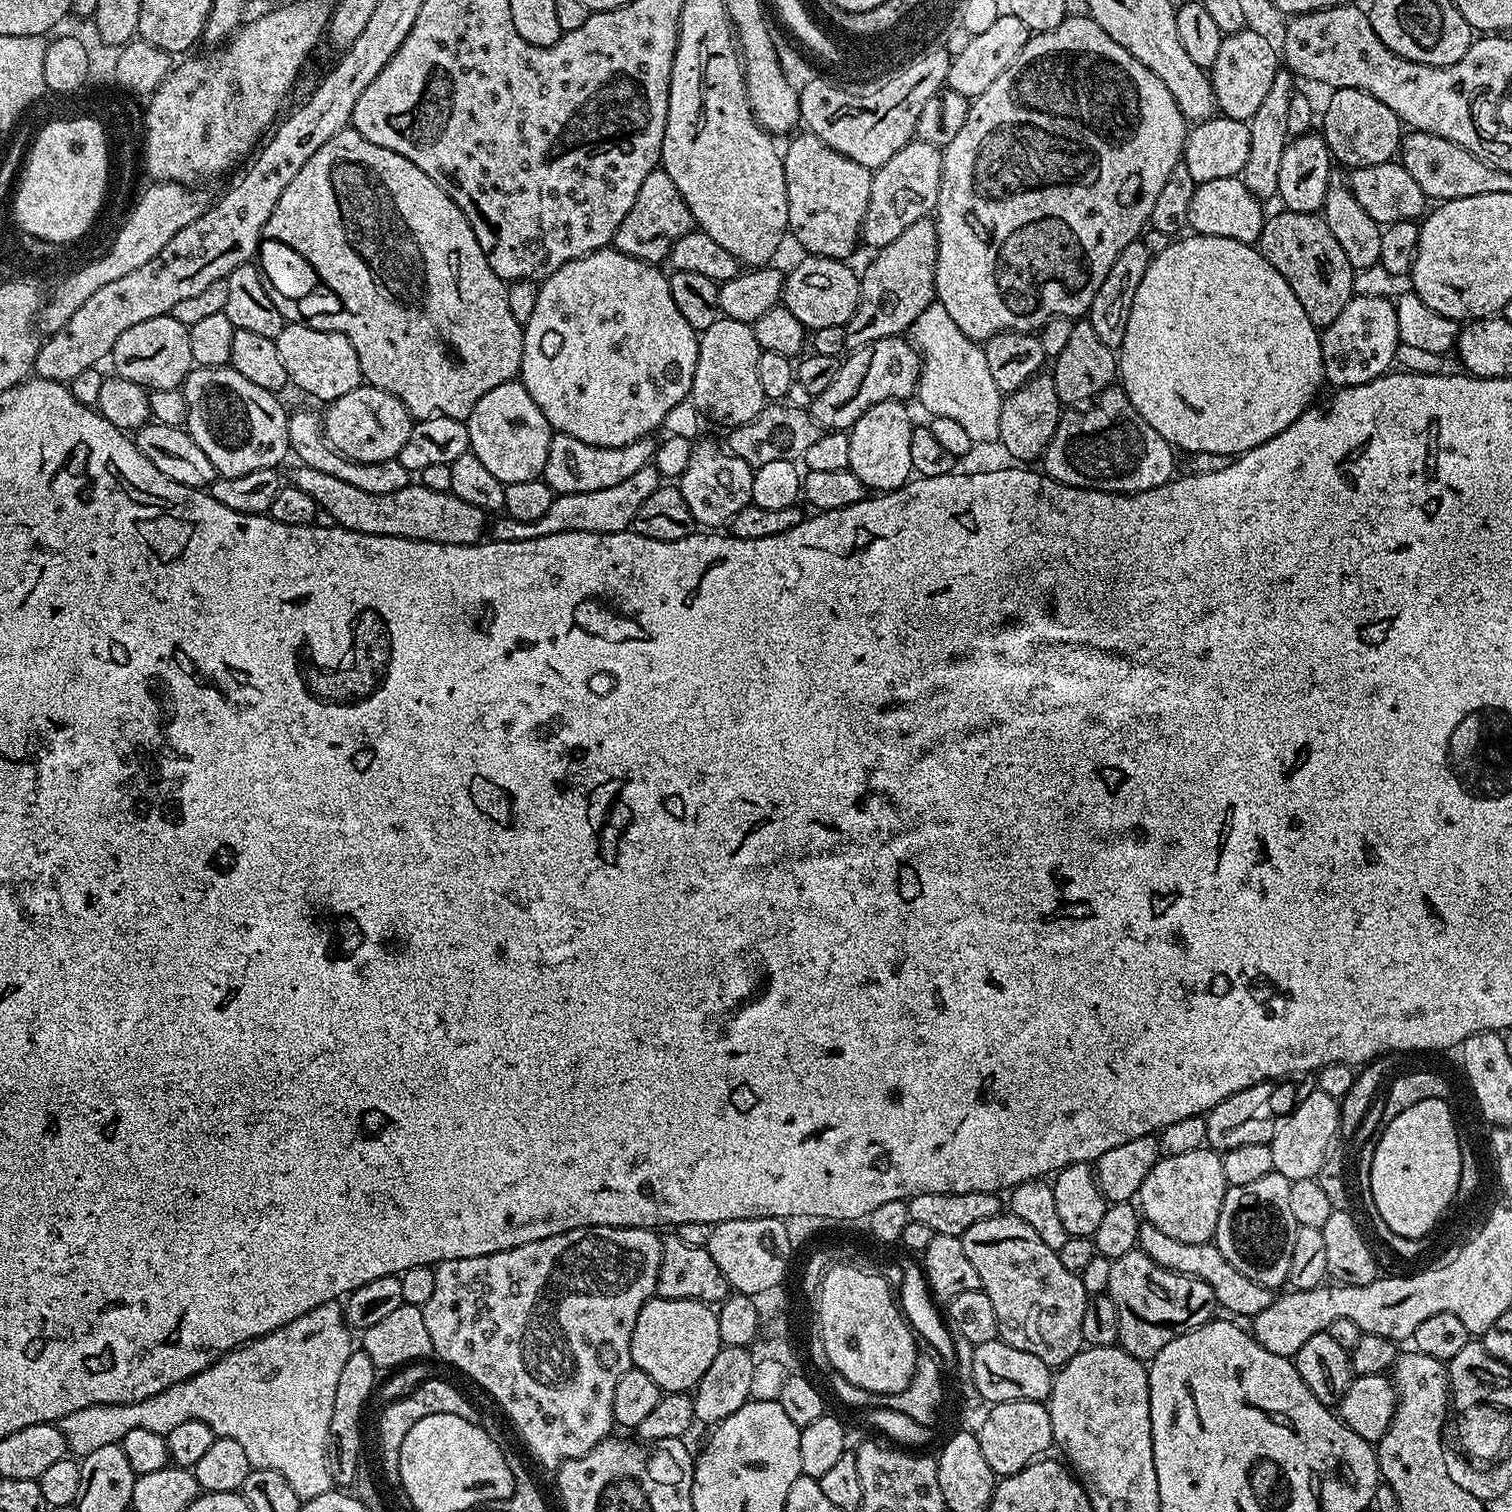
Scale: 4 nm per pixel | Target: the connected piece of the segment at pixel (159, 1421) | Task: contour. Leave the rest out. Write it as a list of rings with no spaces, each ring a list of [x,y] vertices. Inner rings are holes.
[[[336,1302],[323,1304],[306,1314],[302,1314],[302,1318],[294,1318],[294,1322],[290,1322],[270,1334],[260,1336],[256,1340],[250,1340],[247,1344],[240,1345],[239,1348],[233,1348],[225,1356],[219,1356],[206,1370],[202,1370],[198,1374],[162,1390],[160,1394],[154,1394],[149,1400],[134,1402],[133,1404],[99,1404],[98,1406],[90,1406],[86,1410],[74,1410],[74,1414],[63,1416],[60,1419],[58,1427],[68,1444],[69,1453],[73,1457],[83,1458],[94,1450],[99,1450],[102,1446],[119,1444],[120,1439],[130,1430],[154,1430],[154,1434],[167,1436],[170,1430],[174,1430],[174,1426],[182,1426],[182,1422],[187,1420],[206,1422],[206,1426],[210,1426],[210,1430],[217,1438],[234,1438],[234,1442],[239,1442],[242,1445],[242,1451],[246,1453],[246,1458],[250,1458],[253,1468],[278,1470],[278,1474],[282,1474],[282,1478],[286,1478],[286,1482],[290,1482],[294,1494],[298,1494],[298,1498],[302,1502],[310,1498],[318,1498],[318,1494],[326,1494],[333,1491],[334,1488],[334,1484],[332,1484],[334,1474],[328,1468],[328,1435],[330,1434],[330,1418],[334,1414],[334,1394],[338,1390],[338,1378],[342,1375],[342,1366],[346,1366],[346,1358],[350,1358],[350,1354],[354,1350],[352,1335],[354,1335],[354,1332],[345,1317],[343,1307]]]

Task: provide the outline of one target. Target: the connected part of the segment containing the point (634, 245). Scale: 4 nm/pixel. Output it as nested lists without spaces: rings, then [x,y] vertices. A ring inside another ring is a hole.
[[[657,166],[650,174],[646,174],[646,179],[642,181],[634,198],[634,206],[630,206],[626,218],[622,218],[622,226],[618,226],[612,244],[630,258],[659,265],[667,261],[672,243],[682,238],[682,234],[693,231],[693,228],[692,215],[678,186],[674,186],[674,178],[670,178],[670,174],[666,174],[663,167]]]

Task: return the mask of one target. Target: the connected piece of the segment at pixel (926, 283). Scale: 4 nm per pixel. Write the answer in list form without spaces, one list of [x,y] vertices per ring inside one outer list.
[[[925,218],[914,222],[914,226],[906,226],[906,230],[902,230],[902,234],[898,234],[898,238],[894,238],[894,242],[890,242],[885,248],[879,249],[875,253],[876,256],[868,265],[865,266],[864,272],[859,273],[860,278],[860,301],[854,310],[854,314],[850,318],[850,322],[845,324],[844,329],[844,346],[845,349],[855,350],[864,348],[867,344],[873,344],[875,340],[884,340],[887,336],[898,336],[907,333],[912,327],[912,323],[918,318],[918,314],[922,314],[922,310],[926,310],[926,306],[930,306],[936,300],[936,259],[938,258],[938,234],[936,233],[936,221],[932,218]]]

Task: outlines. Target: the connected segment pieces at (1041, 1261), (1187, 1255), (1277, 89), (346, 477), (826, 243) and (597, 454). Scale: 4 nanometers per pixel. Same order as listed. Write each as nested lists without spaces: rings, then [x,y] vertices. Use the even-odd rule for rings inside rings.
[[[1011,1214],[986,1218],[986,1222],[974,1222],[974,1226],[970,1226],[970,1230],[959,1238],[962,1250],[966,1250],[966,1258],[970,1258],[974,1270],[978,1270],[982,1291],[994,1306],[999,1339],[1014,1346],[1014,1350],[1026,1350],[1026,1354],[1042,1358],[1042,1362],[1049,1366],[1063,1366],[1079,1354],[1084,1344],[1082,1314],[1086,1314],[1090,1294],[1082,1286],[1079,1275],[1062,1266],[1060,1253],[1050,1250],[1050,1246],[1046,1246],[1046,1242],[1034,1234],[1032,1227],[1026,1226],[1022,1218]]]
[[[1144,1222],[1141,1223],[1138,1230],[1138,1248],[1150,1258],[1154,1258],[1154,1262],[1158,1262],[1158,1266],[1162,1266],[1166,1270],[1177,1272],[1183,1276],[1193,1276],[1206,1282],[1206,1286],[1210,1286],[1210,1290],[1214,1290],[1217,1305],[1232,1310],[1234,1314],[1257,1316],[1262,1314],[1262,1310],[1266,1310],[1266,1306],[1270,1306],[1270,1302],[1274,1298],[1273,1289],[1258,1286],[1258,1282],[1246,1278],[1246,1274],[1241,1274],[1239,1270],[1234,1270],[1234,1266],[1230,1266],[1230,1262],[1226,1262],[1226,1258],[1222,1258],[1215,1243],[1178,1242],[1178,1238],[1170,1238],[1166,1234],[1162,1234],[1162,1230],[1158,1230],[1158,1226]]]
[[[1277,69],[1269,93],[1266,94],[1265,100],[1248,121],[1250,153],[1249,157],[1246,158],[1246,166],[1243,167],[1240,177],[1247,189],[1255,194],[1259,200],[1273,199],[1276,196],[1279,163],[1282,160],[1282,151],[1285,150],[1290,139],[1287,125],[1287,107],[1290,106],[1290,98],[1296,88],[1294,82],[1296,82],[1295,77],[1289,69]]]
[[[292,412],[288,417],[288,443],[299,463],[306,468],[322,470],[322,474],[331,474],[342,482],[350,482],[350,486],[358,486],[358,490],[366,490],[366,494],[394,494],[394,490],[402,490],[410,482],[410,474],[406,466],[402,466],[399,458],[386,462],[370,462],[359,464],[357,460],[348,460],[341,452],[336,452],[328,445],[324,437],[322,416],[317,412]]]
[[[813,132],[793,135],[788,149],[783,149],[788,199],[788,232],[810,256],[825,256],[847,261],[848,255],[861,243],[860,228],[870,202],[873,169],[858,166],[850,158],[838,154]],[[796,136],[796,137],[795,137]]]
[[[558,432],[553,435],[550,451],[546,453],[542,478],[555,495],[590,494],[590,490],[607,490],[610,486],[618,486],[618,482],[632,477],[637,470],[642,470],[642,466],[650,463],[653,455],[654,444],[648,438],[635,440],[626,446],[607,448],[590,446],[586,442],[578,442],[578,438],[570,438],[570,434]]]

